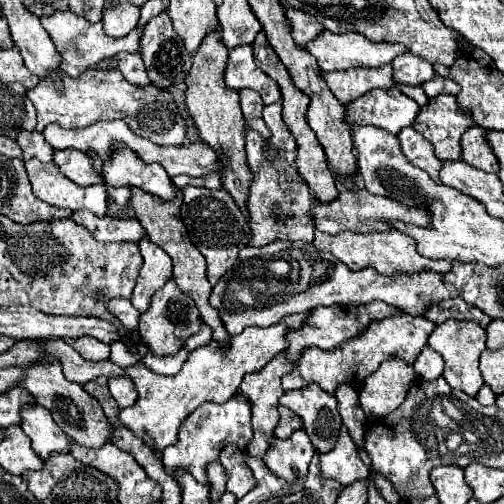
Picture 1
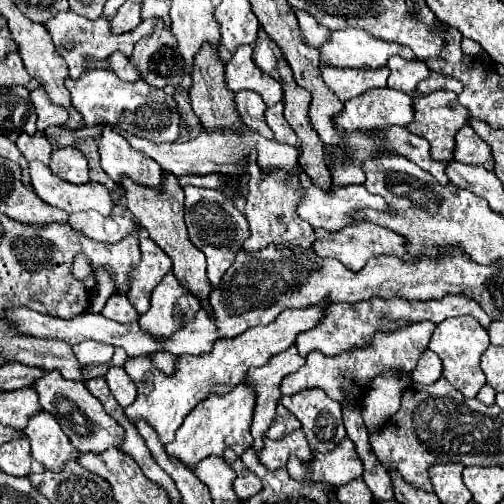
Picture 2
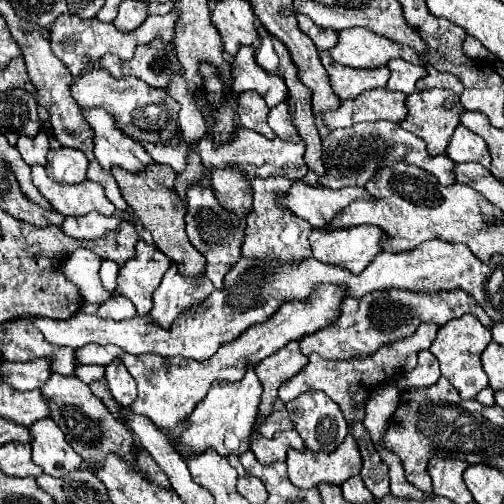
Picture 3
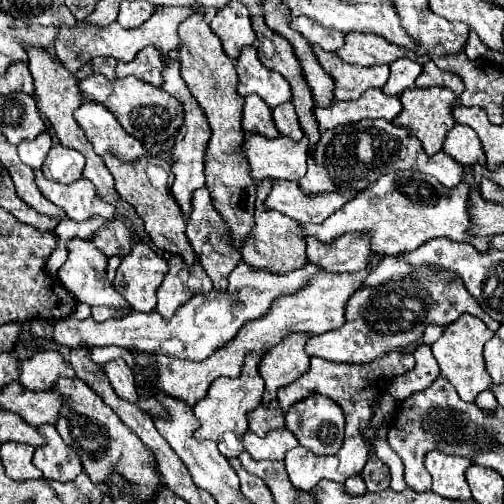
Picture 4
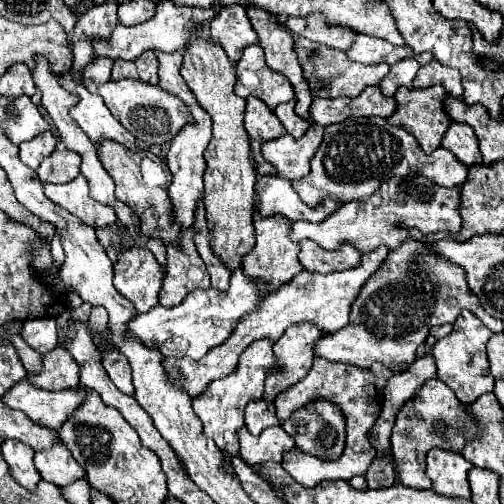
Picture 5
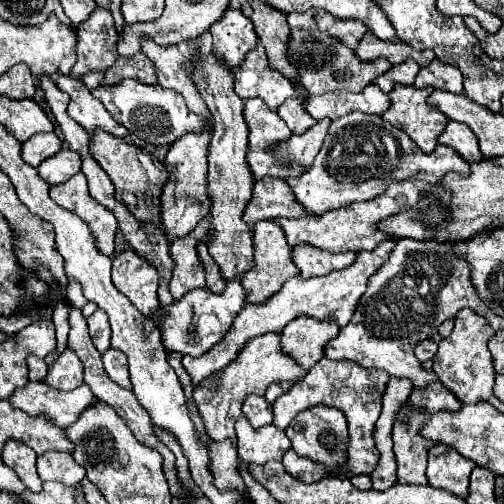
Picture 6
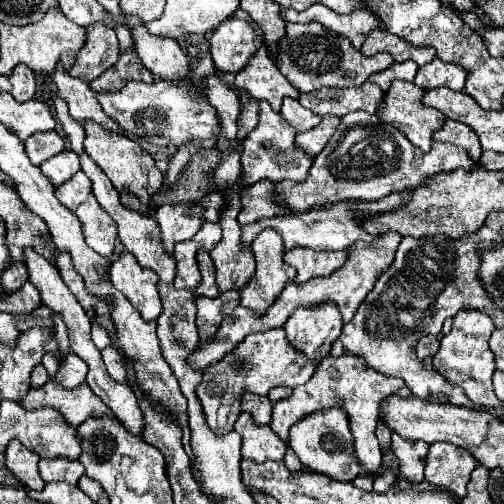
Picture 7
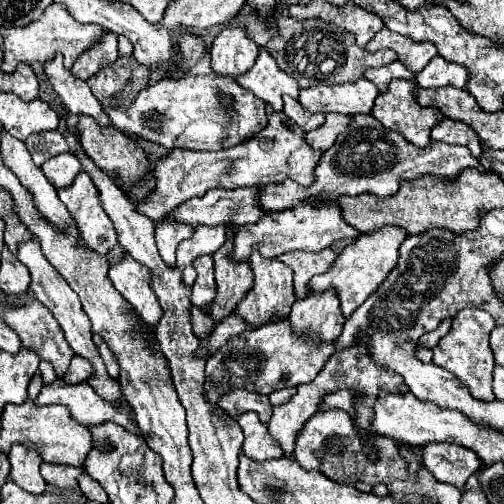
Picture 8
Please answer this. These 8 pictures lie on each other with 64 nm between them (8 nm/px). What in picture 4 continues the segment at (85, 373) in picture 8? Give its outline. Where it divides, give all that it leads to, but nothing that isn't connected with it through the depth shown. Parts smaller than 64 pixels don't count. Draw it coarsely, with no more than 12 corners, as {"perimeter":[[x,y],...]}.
{"perimeter":[[58,350],[20,362],[20,384],[52,390],[58,378],[76,378]]}

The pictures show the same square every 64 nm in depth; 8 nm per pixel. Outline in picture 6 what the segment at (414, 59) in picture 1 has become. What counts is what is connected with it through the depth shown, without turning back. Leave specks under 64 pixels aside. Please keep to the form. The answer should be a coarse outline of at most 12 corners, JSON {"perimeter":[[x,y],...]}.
{"perimeter":[[414,60],[392,66],[374,84],[388,94],[394,84],[414,84],[420,66]]}

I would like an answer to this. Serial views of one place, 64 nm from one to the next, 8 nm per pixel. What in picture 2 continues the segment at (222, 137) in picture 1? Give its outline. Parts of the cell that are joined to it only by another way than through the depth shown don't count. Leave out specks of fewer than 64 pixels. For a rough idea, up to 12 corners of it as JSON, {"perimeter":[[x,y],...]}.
{"perimeter":[[210,46],[194,60],[190,102],[204,130],[238,130],[224,64]]}

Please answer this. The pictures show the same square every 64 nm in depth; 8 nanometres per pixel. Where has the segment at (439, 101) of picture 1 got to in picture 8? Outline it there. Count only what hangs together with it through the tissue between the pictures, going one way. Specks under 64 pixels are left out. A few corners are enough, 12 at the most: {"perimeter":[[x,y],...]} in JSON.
{"perimeter":[[392,80],[372,116],[426,148],[444,114],[414,100],[412,80]]}

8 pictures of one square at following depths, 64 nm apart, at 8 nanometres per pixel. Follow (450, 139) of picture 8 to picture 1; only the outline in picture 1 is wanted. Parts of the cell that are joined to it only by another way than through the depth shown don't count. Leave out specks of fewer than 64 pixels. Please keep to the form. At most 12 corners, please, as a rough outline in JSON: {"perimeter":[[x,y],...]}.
{"perimeter":[[468,128],[460,158],[474,168],[494,172],[498,168],[484,130]]}

